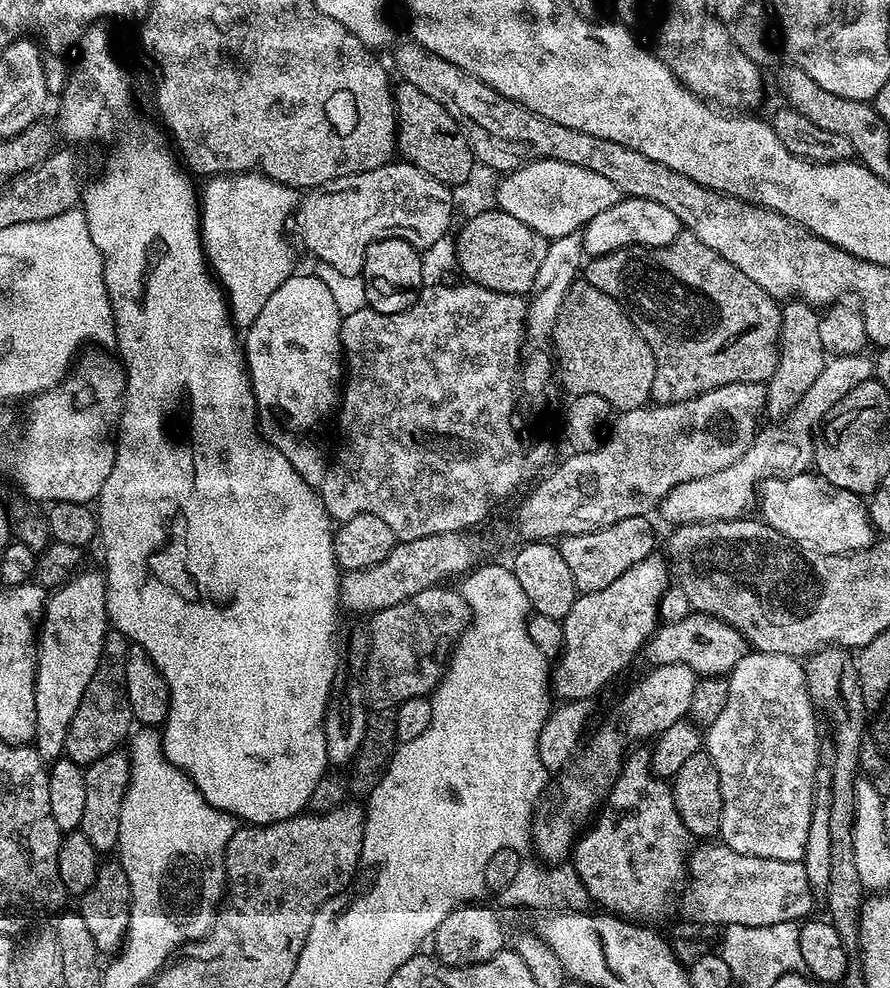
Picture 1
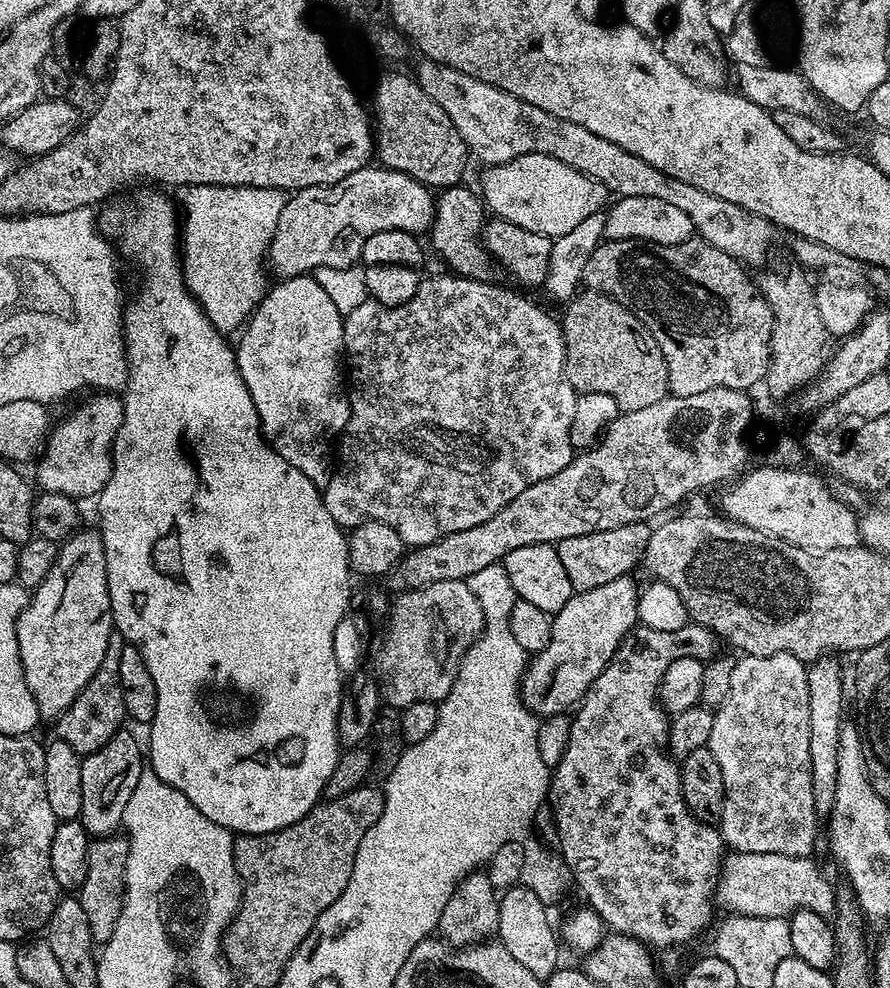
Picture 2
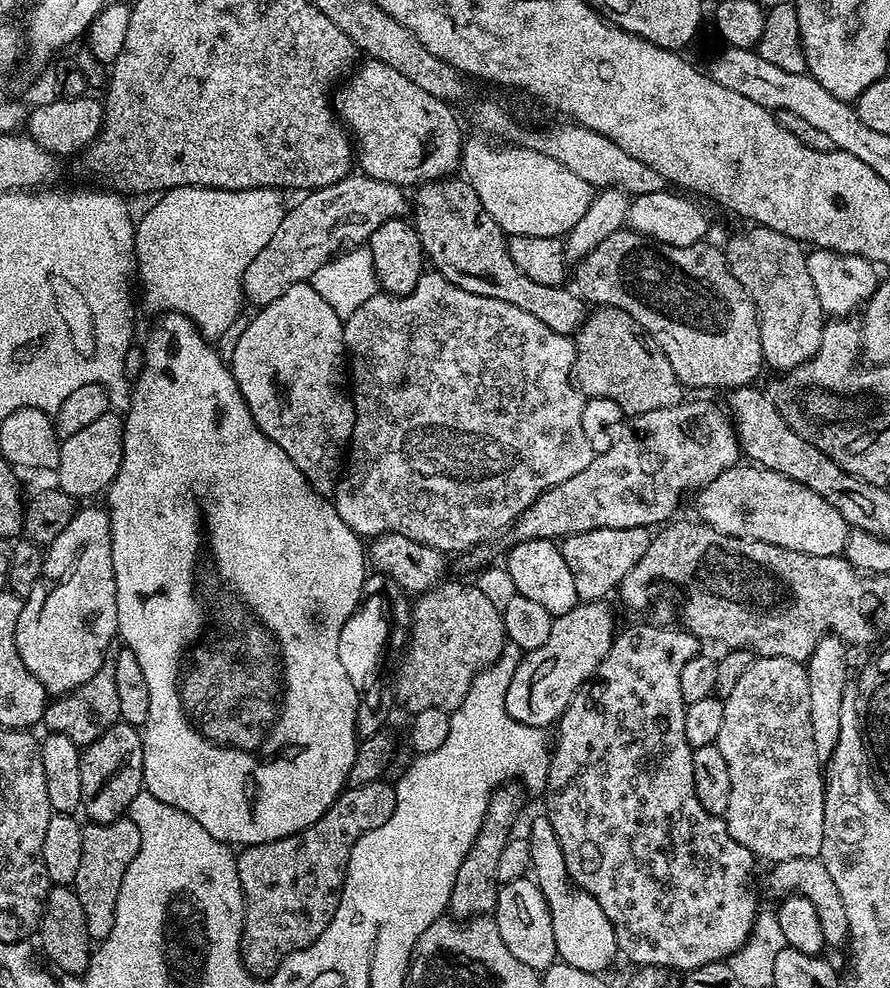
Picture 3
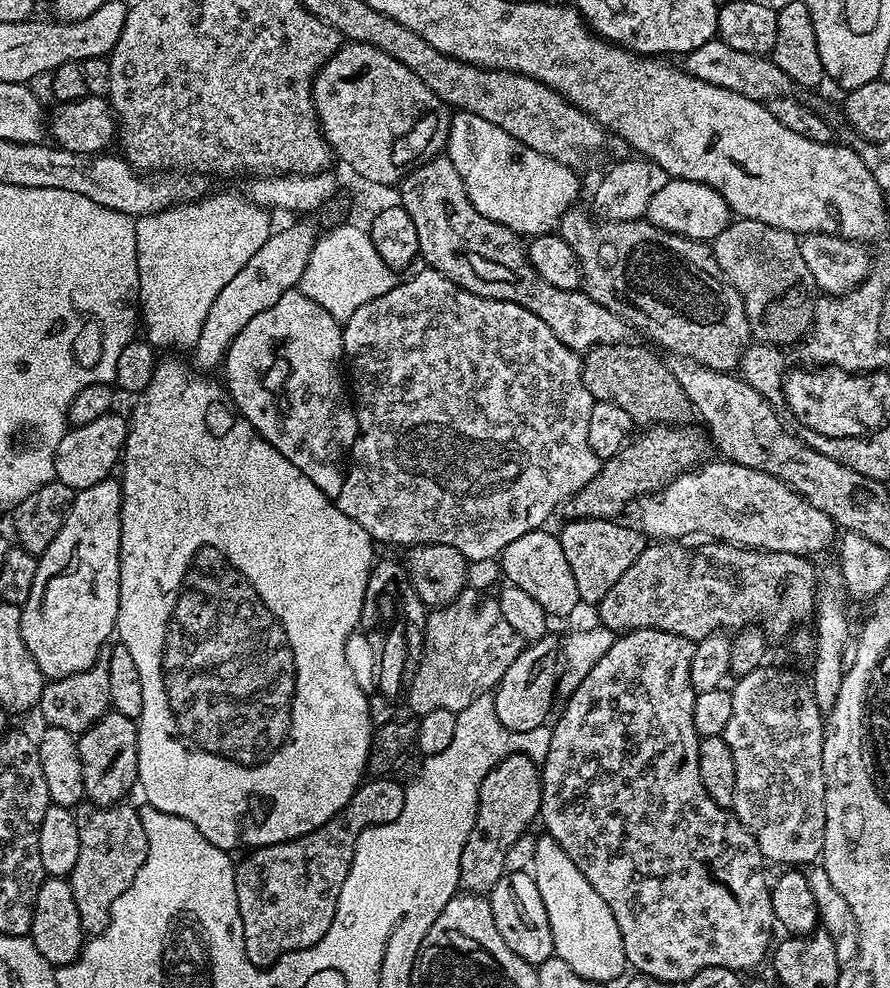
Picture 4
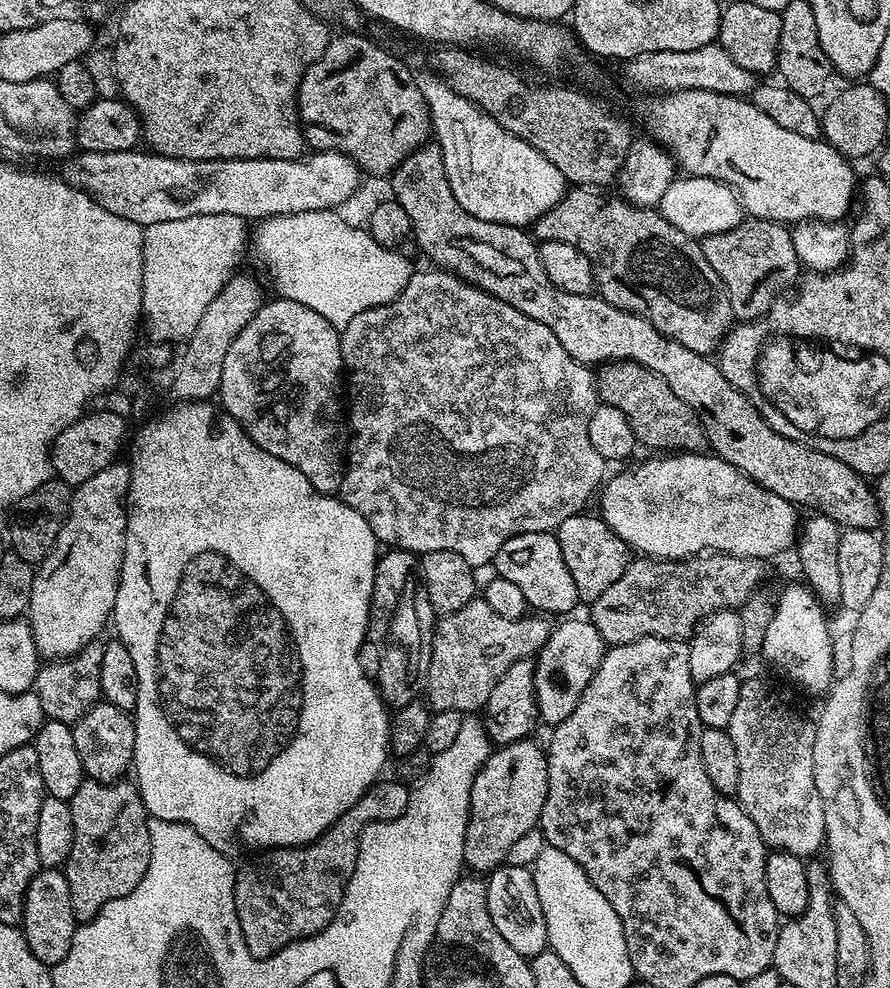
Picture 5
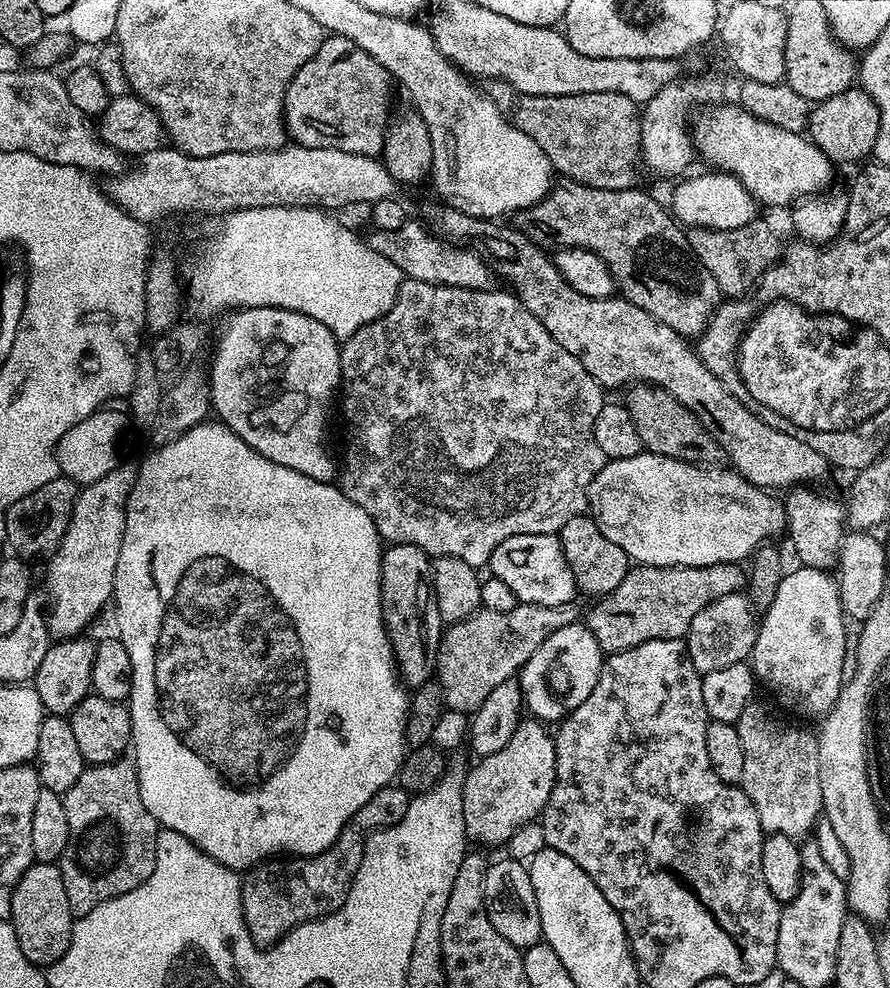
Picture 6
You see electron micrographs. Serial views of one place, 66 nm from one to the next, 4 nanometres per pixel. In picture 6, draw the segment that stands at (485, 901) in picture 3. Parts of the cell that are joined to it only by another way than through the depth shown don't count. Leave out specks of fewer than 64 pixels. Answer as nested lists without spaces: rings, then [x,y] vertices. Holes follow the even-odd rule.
[[[535,718],[521,719],[520,724],[514,730],[514,734],[510,734],[510,742],[506,742],[506,746],[502,746],[502,750],[498,750],[498,754],[490,754],[489,756],[481,756],[475,762],[469,772],[464,776],[464,785],[462,786],[462,814],[464,815],[464,825],[466,826],[466,837],[469,841],[477,840],[480,844],[500,844],[507,845],[511,836],[522,830],[522,826],[539,821],[544,815],[544,807],[550,798],[550,790],[554,790],[554,782],[556,781],[556,742],[551,731],[547,732],[545,725]]]

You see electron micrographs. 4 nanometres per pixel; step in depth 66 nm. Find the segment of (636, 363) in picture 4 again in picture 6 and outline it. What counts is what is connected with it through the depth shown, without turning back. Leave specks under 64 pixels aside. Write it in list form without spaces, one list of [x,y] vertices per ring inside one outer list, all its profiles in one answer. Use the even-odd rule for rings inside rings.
[[[636,382],[627,392],[626,406],[630,410],[630,418],[634,418],[634,426],[638,426],[638,438],[642,438],[647,451],[656,456],[705,466],[719,465],[725,459],[723,450],[702,426],[700,419],[689,408],[682,406],[682,402],[678,402],[665,388]]]

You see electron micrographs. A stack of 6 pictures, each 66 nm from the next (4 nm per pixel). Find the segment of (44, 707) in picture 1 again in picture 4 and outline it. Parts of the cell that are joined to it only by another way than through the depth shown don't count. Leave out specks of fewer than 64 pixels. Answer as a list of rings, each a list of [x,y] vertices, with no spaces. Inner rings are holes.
[[[108,477],[73,495],[66,522],[37,559],[34,585],[21,605],[22,640],[45,679],[69,677],[89,669],[107,645],[106,640],[113,637],[121,590],[120,550],[121,486],[117,479]]]

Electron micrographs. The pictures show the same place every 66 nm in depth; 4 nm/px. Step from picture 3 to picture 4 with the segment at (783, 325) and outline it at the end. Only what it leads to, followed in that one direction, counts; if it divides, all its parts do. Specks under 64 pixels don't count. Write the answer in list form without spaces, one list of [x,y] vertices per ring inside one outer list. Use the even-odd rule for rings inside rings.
[[[736,218],[711,241],[710,247],[722,274],[743,298],[749,325],[765,345],[795,346],[808,336],[816,283],[802,259],[797,233],[766,226],[766,222]]]

